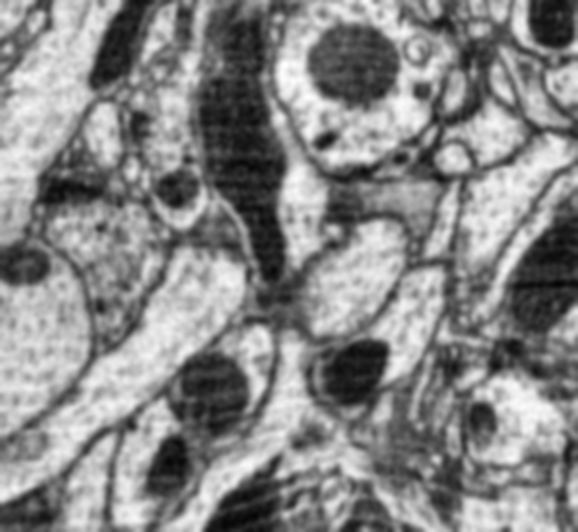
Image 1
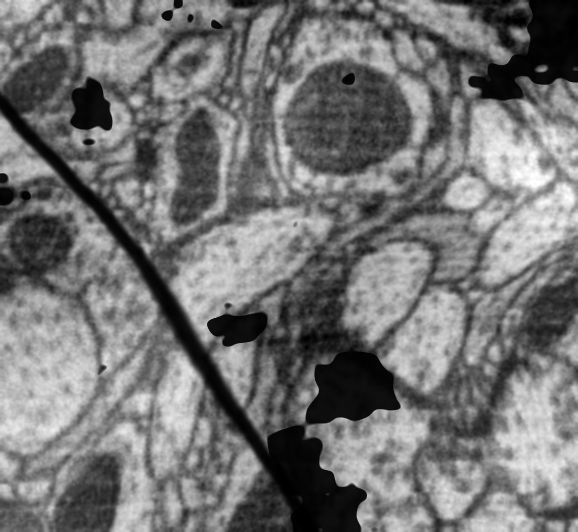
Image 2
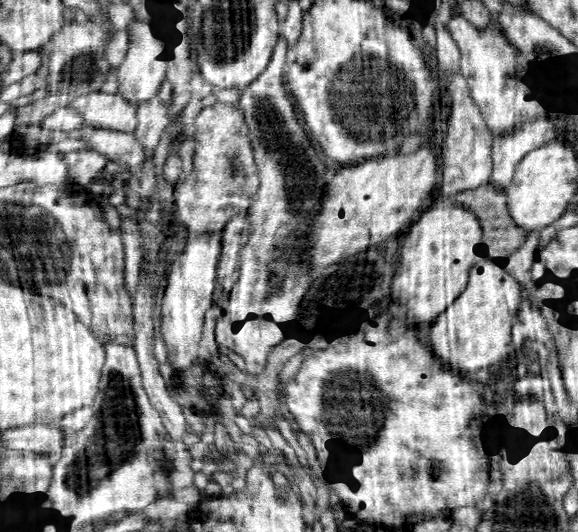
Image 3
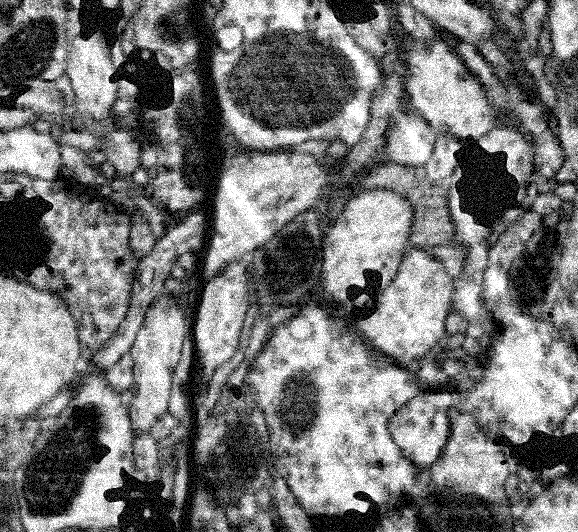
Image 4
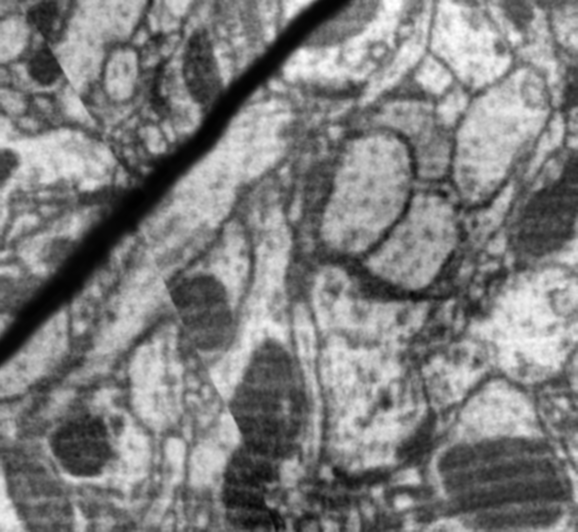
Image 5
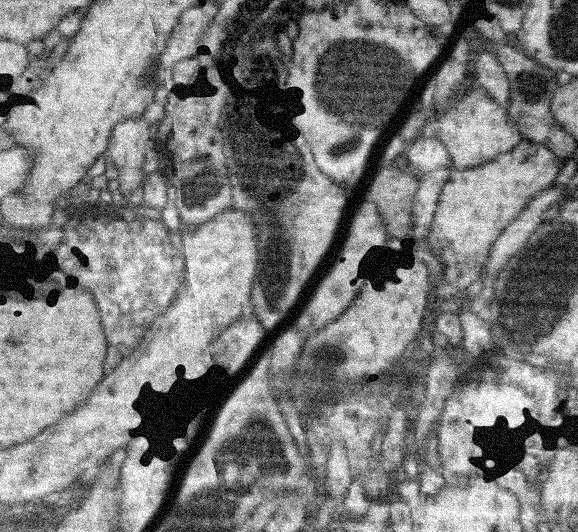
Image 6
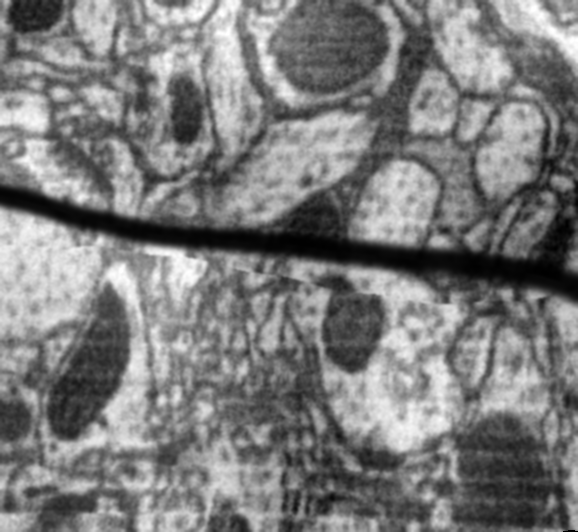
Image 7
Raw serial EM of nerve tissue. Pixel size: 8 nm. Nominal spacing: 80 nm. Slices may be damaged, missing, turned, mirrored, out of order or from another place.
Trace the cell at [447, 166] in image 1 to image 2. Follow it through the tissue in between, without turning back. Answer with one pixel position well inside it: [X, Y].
[465, 193]

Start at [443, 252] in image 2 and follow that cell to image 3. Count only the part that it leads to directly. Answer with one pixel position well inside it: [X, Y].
[501, 237]

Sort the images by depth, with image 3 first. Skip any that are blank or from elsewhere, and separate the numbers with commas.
3, 7, 4, 2, 5, 6, 1

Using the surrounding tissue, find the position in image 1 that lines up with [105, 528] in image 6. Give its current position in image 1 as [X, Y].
[95, 517]

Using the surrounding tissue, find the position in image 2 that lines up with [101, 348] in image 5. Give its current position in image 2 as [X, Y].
[127, 392]

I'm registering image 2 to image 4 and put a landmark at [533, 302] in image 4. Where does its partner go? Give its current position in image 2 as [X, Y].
[550, 331]

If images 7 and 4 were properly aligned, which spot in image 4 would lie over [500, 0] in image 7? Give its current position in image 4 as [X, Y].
[473, 36]

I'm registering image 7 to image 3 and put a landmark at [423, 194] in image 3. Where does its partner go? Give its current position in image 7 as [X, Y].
[380, 142]

